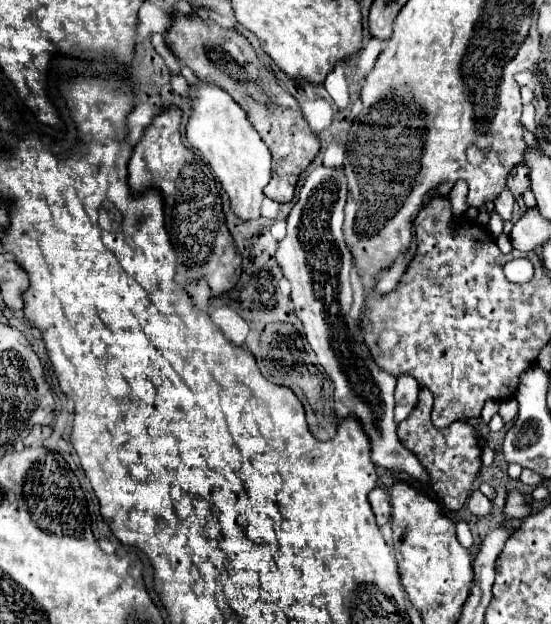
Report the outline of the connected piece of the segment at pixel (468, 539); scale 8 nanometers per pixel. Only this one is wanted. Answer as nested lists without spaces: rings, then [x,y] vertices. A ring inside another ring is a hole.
[[[456,520],[456,534],[458,534],[458,540],[462,546],[470,548],[474,544],[472,540],[472,534],[470,534],[470,528],[468,528],[468,522],[466,520]]]

